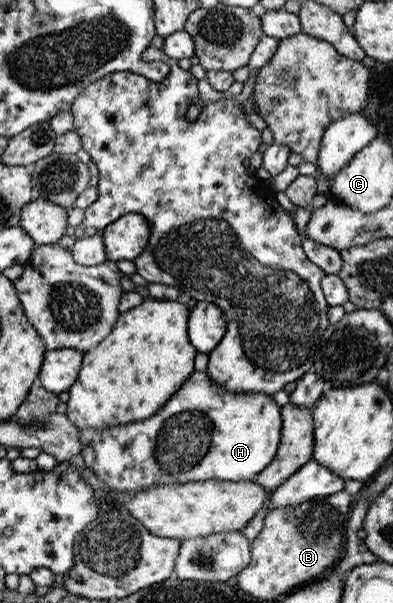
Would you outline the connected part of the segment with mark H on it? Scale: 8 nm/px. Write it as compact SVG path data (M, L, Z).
M208 371L198 372L194 374L194 378L190 378L190 382L186 382L186 386L182 386L182 390L178 390L178 394L174 394L174 398L170 398L170 406L166 406L166 410L160 410L154 418L148 418L146 422L132 422L124 426L114 428L111 426L107 430L84 429L80 431L80 442L84 446L82 455L84 457L85 466L92 469L94 474L102 482L103 486L109 486L114 492L122 492L122 494L140 494L148 488L156 485L170 485L187 482L198 481L250 481L258 474L269 467L281 448L282 442L282 417L281 405L270 394L260 393L236 393L225 390L225 387L218 386L213 379L209 377Z

